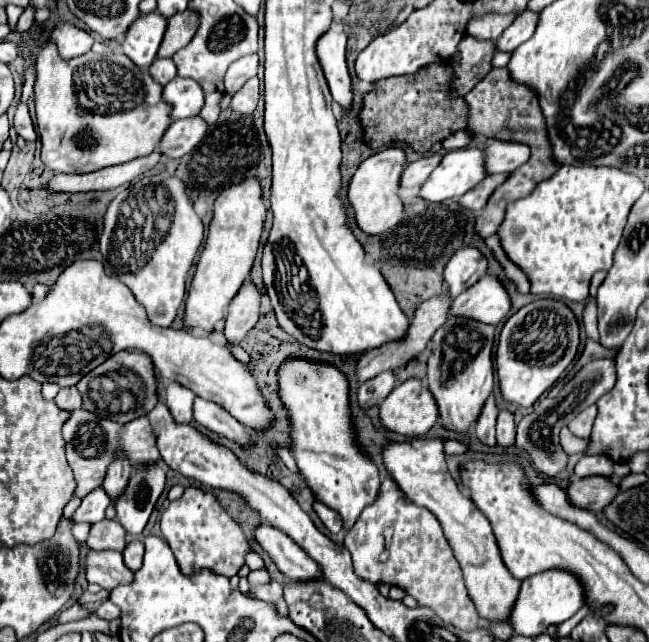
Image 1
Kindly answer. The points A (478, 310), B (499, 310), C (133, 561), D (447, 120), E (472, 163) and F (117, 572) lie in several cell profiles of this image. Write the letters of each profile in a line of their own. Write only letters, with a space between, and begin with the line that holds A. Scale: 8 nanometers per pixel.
A B
C
D
E
F

